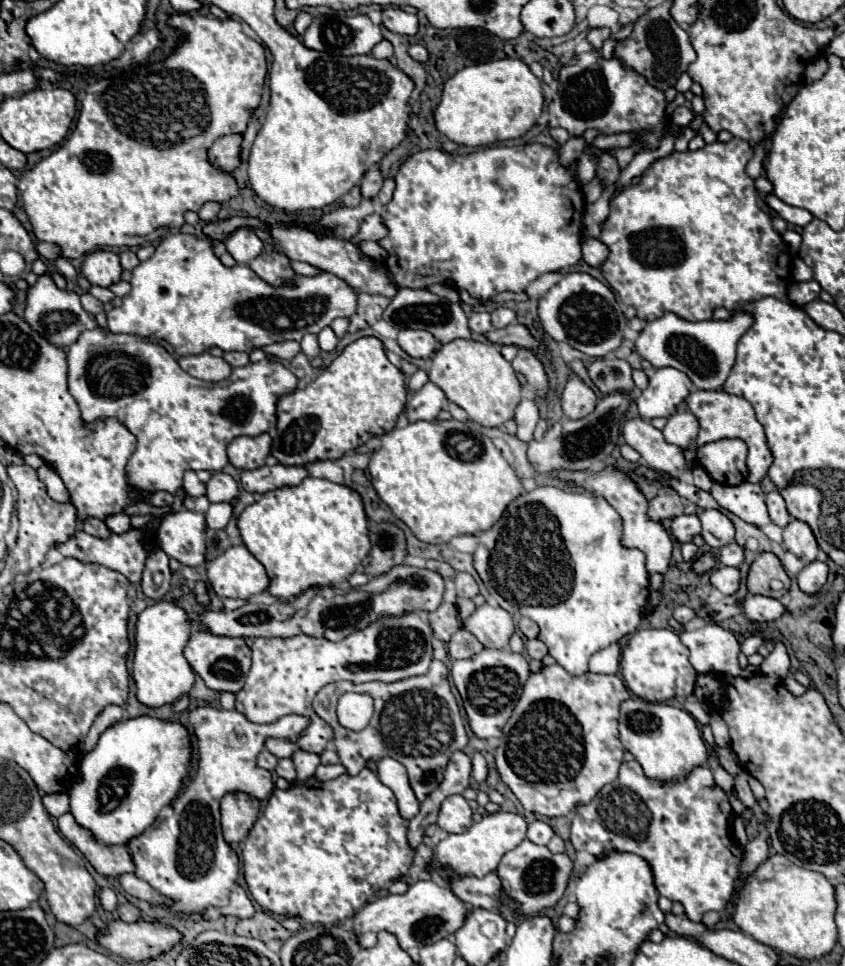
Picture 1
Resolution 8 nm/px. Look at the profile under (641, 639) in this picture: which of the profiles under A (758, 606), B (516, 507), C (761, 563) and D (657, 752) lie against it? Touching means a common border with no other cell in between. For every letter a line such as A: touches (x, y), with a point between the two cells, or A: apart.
A: apart
B: touches (634, 632)
C: apart
D: touches (651, 701)

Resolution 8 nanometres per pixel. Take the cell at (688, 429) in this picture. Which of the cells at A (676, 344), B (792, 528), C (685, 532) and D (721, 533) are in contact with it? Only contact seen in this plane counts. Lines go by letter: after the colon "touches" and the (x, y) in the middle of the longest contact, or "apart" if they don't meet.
A: apart
B: apart
C: apart
D: apart

